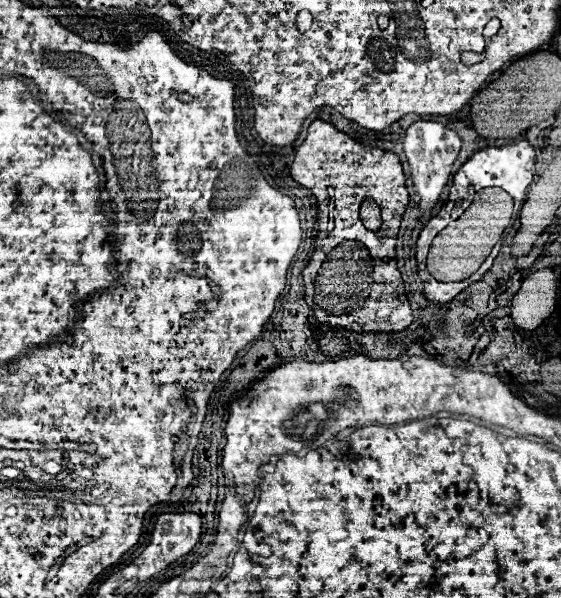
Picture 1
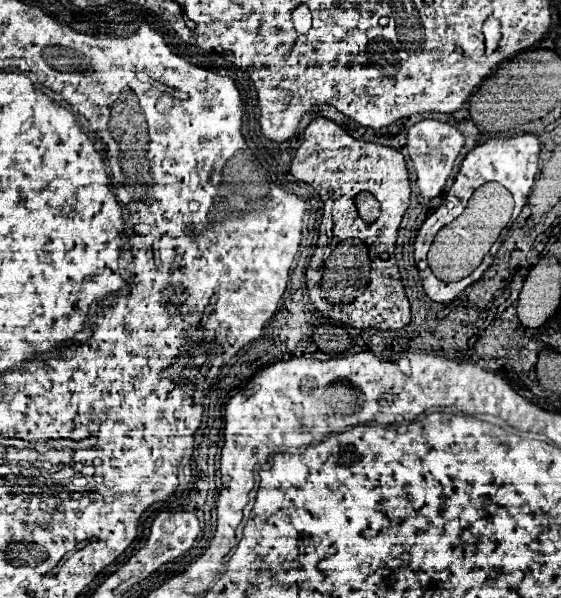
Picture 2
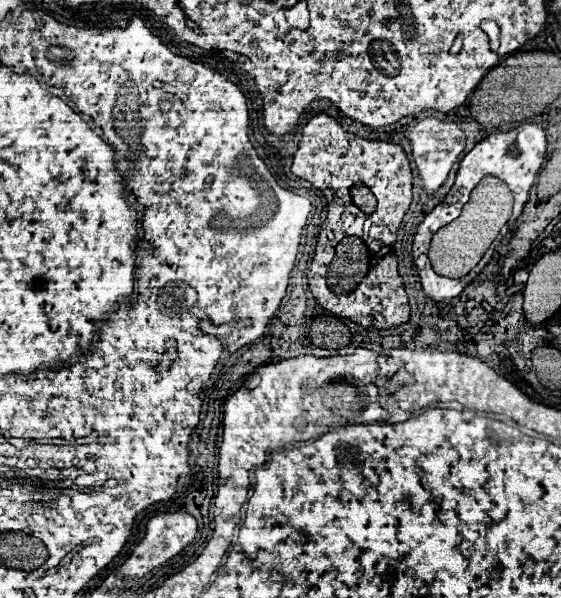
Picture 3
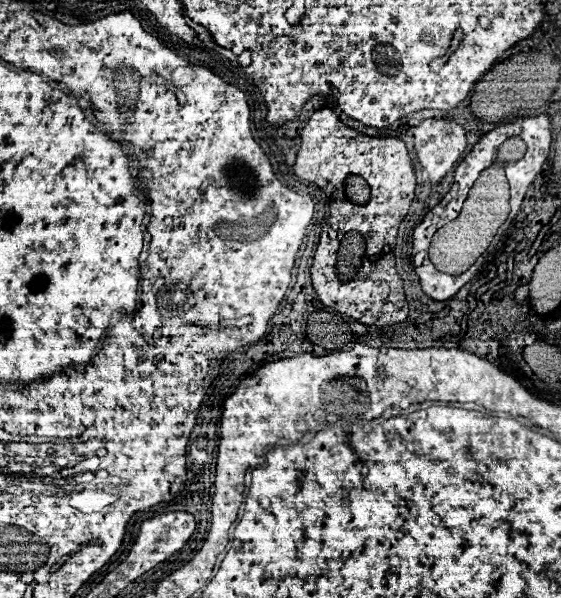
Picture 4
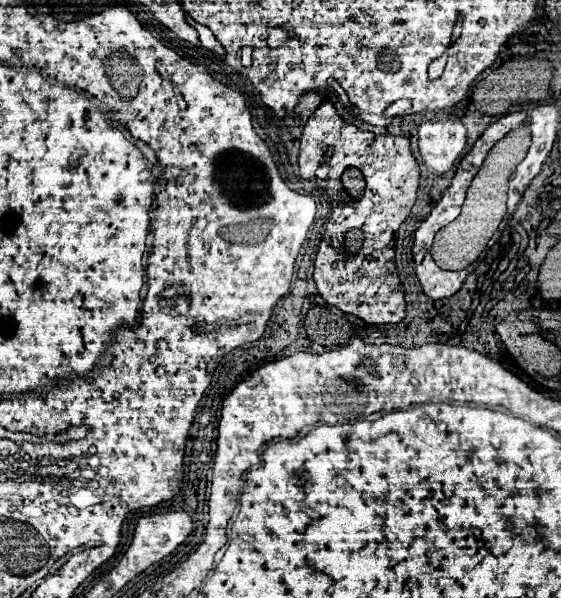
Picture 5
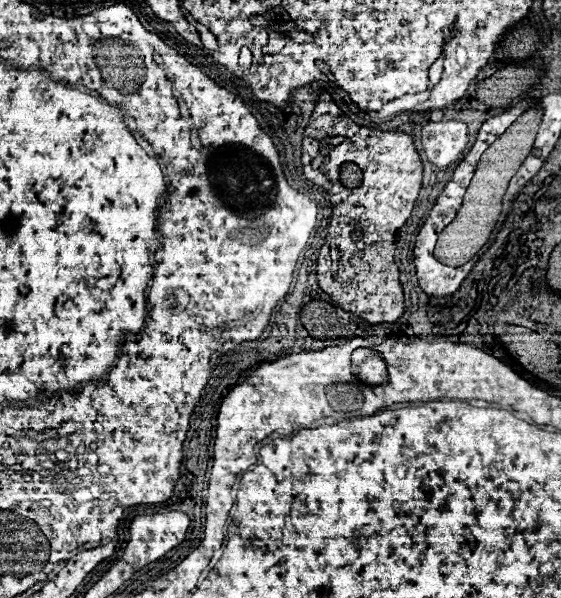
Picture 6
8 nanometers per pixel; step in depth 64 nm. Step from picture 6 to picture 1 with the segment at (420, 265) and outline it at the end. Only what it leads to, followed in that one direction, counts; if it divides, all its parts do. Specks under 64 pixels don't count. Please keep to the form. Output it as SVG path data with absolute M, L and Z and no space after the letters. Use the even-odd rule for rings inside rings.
M420 272L420 278L422 278L422 282L424 282L424 296L426 296L428 300L434 300L434 302L450 302L450 300L454 300L464 288L468 288L470 284L474 284L474 282L480 280L480 278L476 278L476 274L474 274L474 276L470 276L470 278L462 280L462 282L438 282L438 280L434 280L428 272Z

